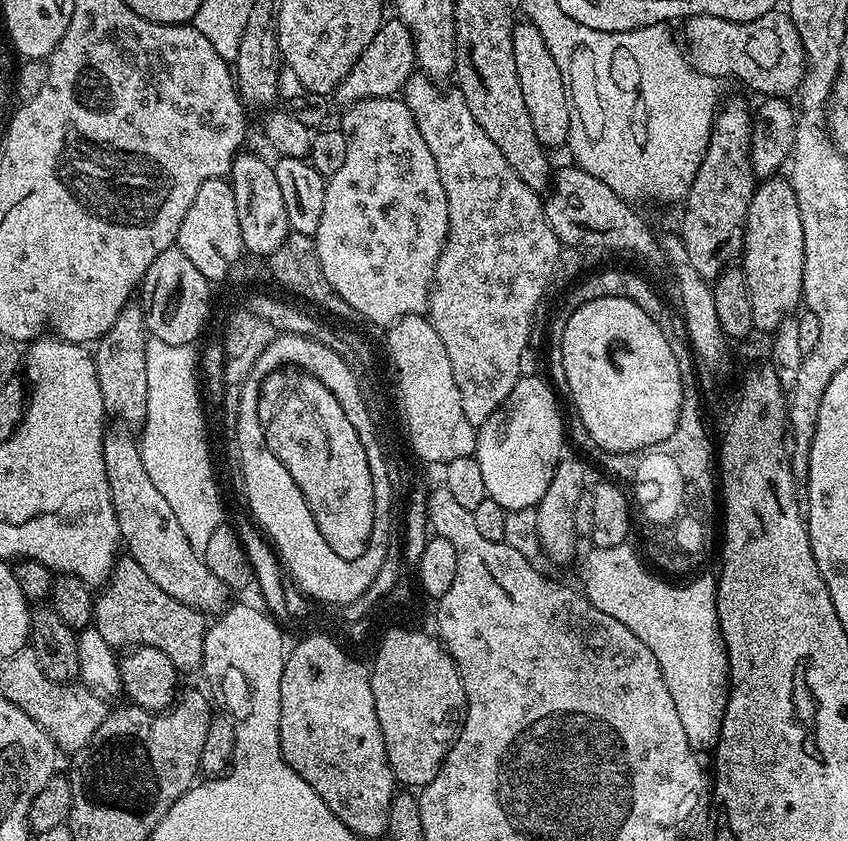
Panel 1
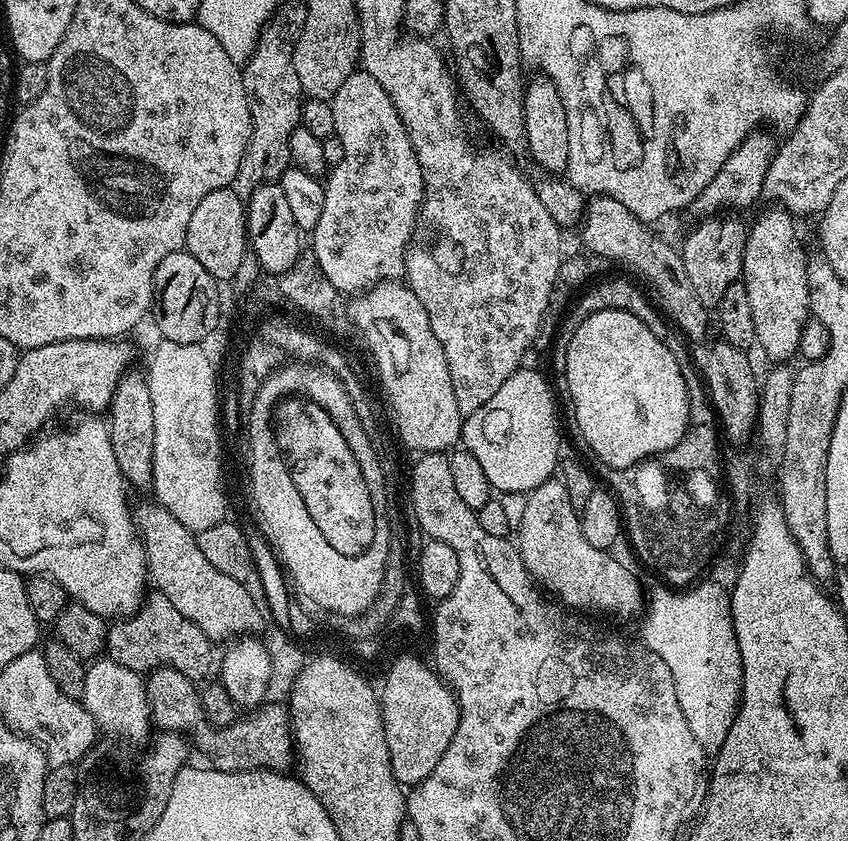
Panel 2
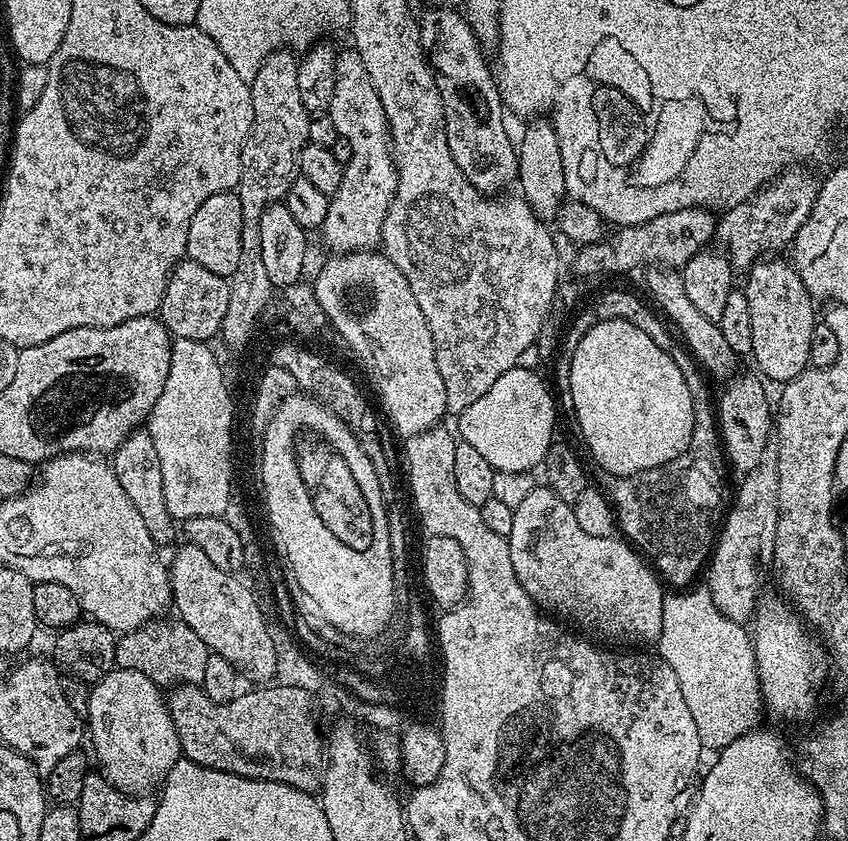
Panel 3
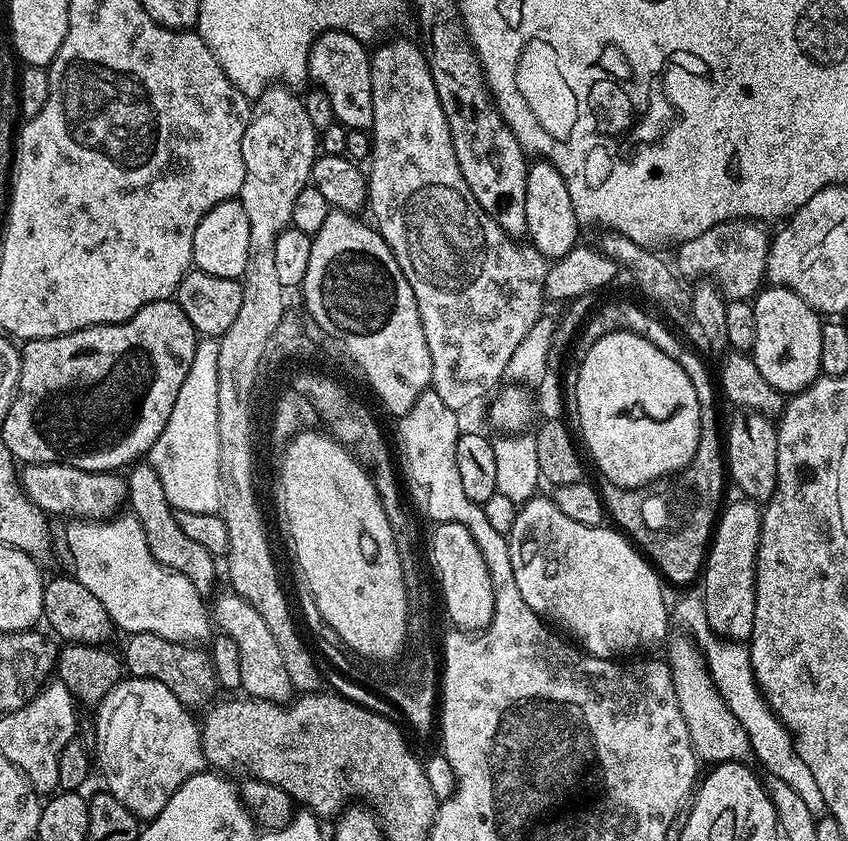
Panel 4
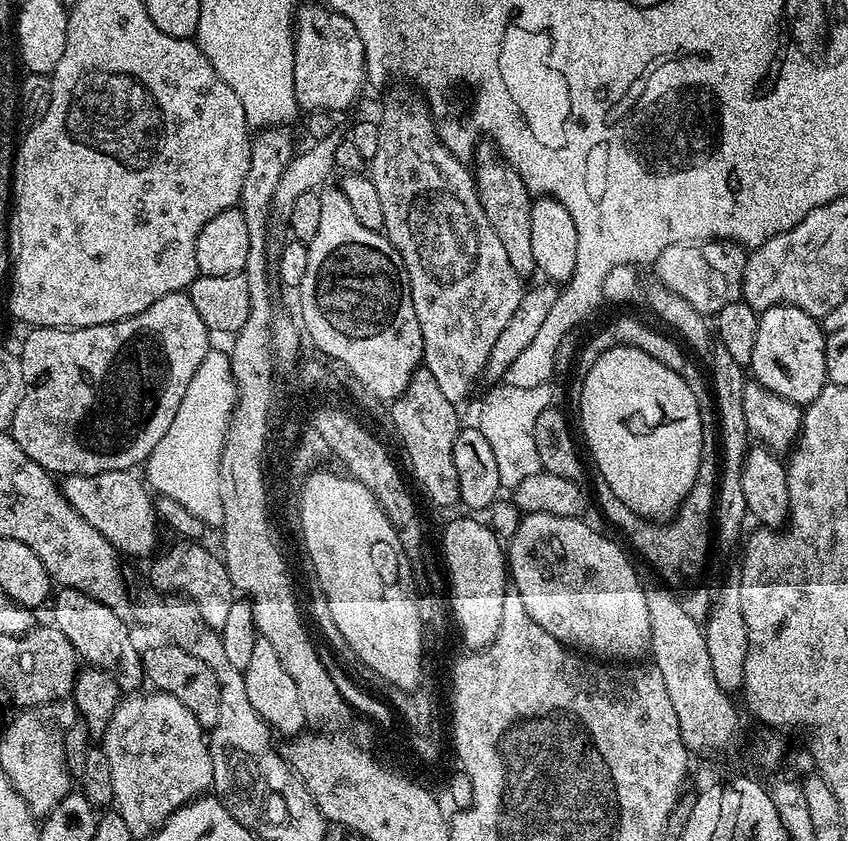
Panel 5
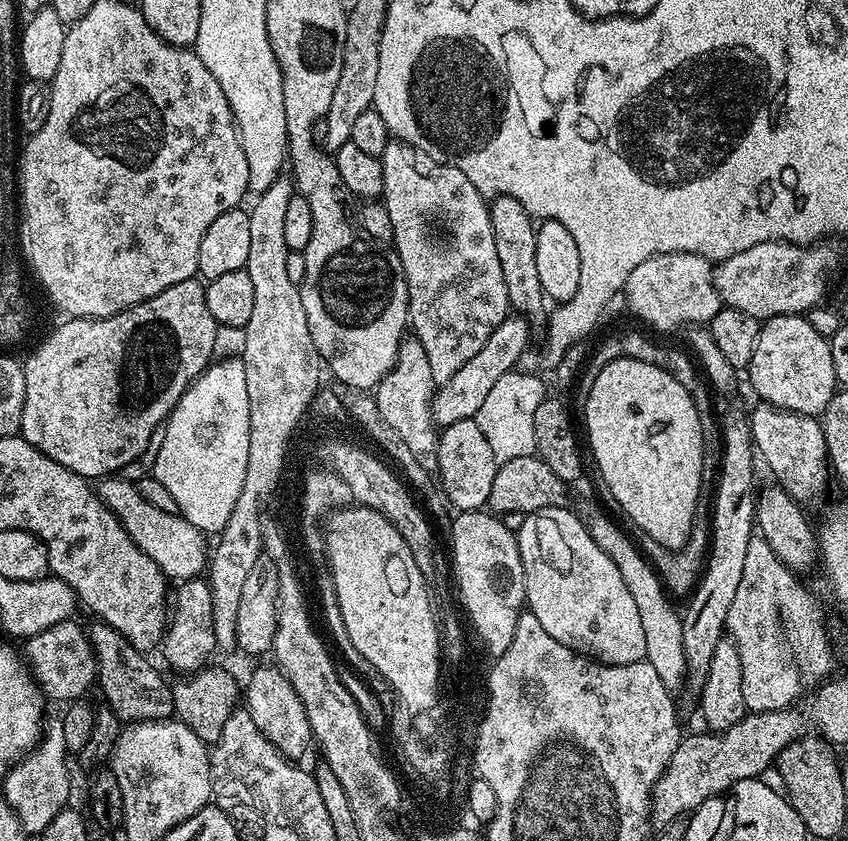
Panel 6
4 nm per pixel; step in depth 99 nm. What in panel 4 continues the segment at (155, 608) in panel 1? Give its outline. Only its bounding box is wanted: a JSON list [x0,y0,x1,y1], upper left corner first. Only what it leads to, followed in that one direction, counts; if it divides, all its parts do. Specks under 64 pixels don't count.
[122,632,218,710]

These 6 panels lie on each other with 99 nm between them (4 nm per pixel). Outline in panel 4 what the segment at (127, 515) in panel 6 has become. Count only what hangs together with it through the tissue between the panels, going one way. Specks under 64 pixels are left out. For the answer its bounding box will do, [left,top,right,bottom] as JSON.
[18,464,128,520]

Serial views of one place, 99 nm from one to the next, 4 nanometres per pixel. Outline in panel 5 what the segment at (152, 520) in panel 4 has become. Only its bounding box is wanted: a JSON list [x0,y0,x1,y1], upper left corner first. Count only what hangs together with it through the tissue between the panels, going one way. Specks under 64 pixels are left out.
[148,543,234,630]

